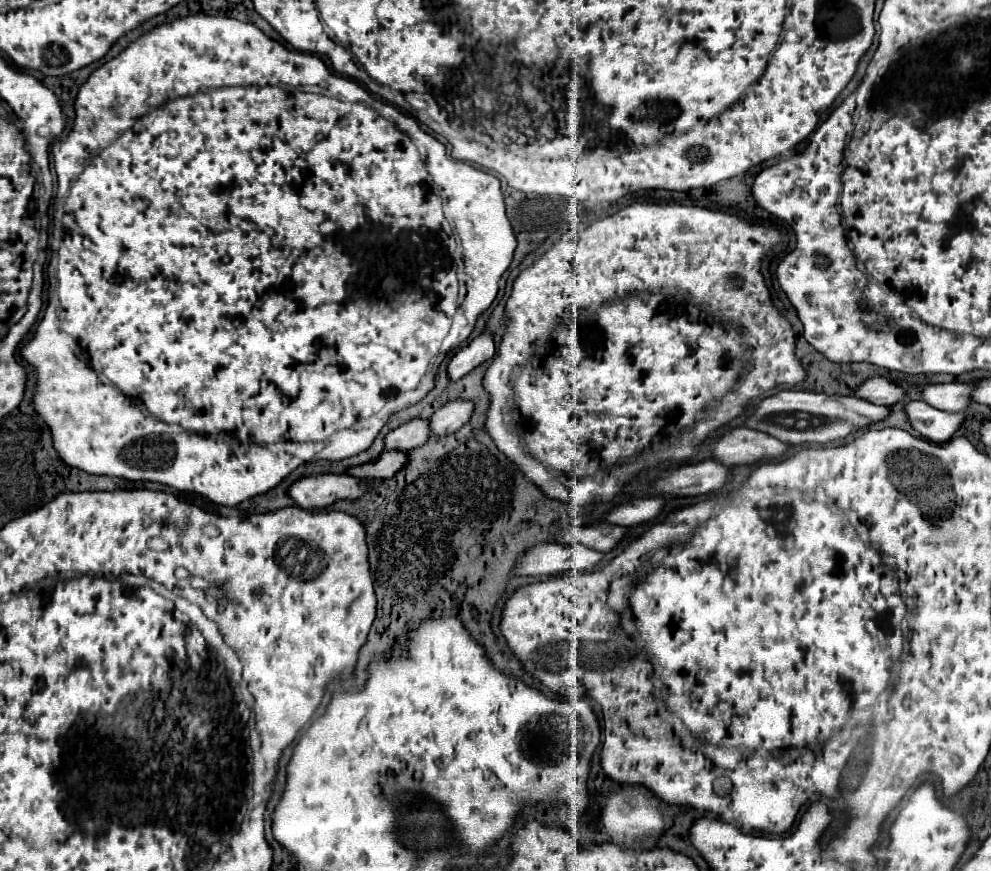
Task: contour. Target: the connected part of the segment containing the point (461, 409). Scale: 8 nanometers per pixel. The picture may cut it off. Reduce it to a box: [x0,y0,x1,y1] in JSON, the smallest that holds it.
[430,399,474,435]

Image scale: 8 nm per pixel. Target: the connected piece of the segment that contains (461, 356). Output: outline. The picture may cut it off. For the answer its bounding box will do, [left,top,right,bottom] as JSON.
[448,331,494,381]

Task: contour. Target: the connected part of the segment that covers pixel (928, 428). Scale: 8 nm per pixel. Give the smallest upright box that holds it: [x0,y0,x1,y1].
[904,401,964,441]

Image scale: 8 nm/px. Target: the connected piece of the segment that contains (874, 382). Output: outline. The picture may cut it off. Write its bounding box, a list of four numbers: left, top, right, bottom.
[852,377,904,405]

